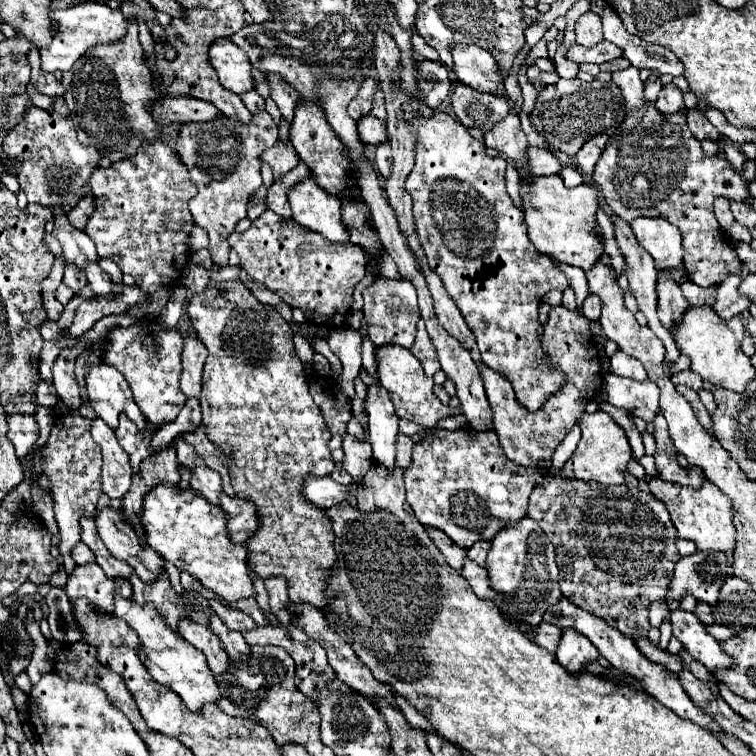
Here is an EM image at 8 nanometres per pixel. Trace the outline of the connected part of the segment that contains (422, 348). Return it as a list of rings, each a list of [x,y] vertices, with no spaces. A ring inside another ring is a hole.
[[[419,319],[419,323],[417,323],[417,337],[409,351],[421,361],[421,365],[429,377],[433,377],[441,369],[439,359],[437,359],[437,347],[433,345],[433,339],[427,335],[423,319]]]

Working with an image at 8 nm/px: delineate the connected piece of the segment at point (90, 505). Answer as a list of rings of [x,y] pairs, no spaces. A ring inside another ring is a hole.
[[[79,411],[57,415],[43,451],[43,473],[47,473],[53,485],[51,491],[55,495],[55,519],[61,535],[57,547],[63,557],[63,569],[67,573],[71,573],[75,567],[71,549],[81,541],[79,519],[95,515],[97,499],[101,493],[101,449],[93,441],[89,429],[91,429],[91,419],[83,419]]]

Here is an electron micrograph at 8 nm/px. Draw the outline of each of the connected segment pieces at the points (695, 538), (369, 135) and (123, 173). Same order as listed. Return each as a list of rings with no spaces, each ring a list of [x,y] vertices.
[[[651,477],[649,491],[657,499],[663,499],[663,503],[667,505],[671,519],[679,531],[679,537],[693,541],[701,551],[733,551],[735,527],[731,523],[731,501],[711,481],[705,479],[699,489],[693,489],[673,481],[661,481],[657,477]]]
[[[365,115],[357,123],[357,131],[359,131],[359,137],[363,139],[363,143],[381,145],[381,143],[387,143],[389,141],[389,133],[387,133],[385,121],[377,119],[375,115]]]
[[[163,141],[151,143],[151,147],[139,147],[133,159],[123,159],[107,169],[95,169],[89,177],[89,183],[97,205],[85,227],[85,233],[97,245],[99,257],[113,259],[121,271],[133,275],[135,283],[147,293],[153,293],[165,285],[177,285],[189,259],[185,241],[191,233],[193,219],[187,203],[195,195],[195,185],[189,179],[187,167],[183,167],[173,149]]]

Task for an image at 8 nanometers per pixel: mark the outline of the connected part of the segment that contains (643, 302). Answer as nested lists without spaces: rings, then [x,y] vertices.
[[[615,219],[613,225],[615,225],[615,237],[617,237],[617,243],[619,243],[619,251],[621,251],[621,255],[625,257],[625,263],[627,263],[627,265],[625,265],[625,273],[627,273],[627,277],[629,277],[631,293],[635,295],[635,299],[637,299],[637,303],[639,303],[639,311],[647,317],[647,327],[663,341],[663,345],[665,345],[663,371],[665,371],[667,377],[673,377],[675,373],[673,373],[673,369],[671,369],[671,365],[679,359],[681,349],[677,347],[673,335],[661,325],[661,321],[659,321],[659,317],[657,317],[657,273],[659,273],[659,271],[655,269],[655,263],[653,263],[651,255],[647,255],[647,251],[643,251],[643,247],[639,247],[639,243],[637,243],[637,239],[635,239],[635,235],[633,235],[629,223],[623,223],[623,219]]]

